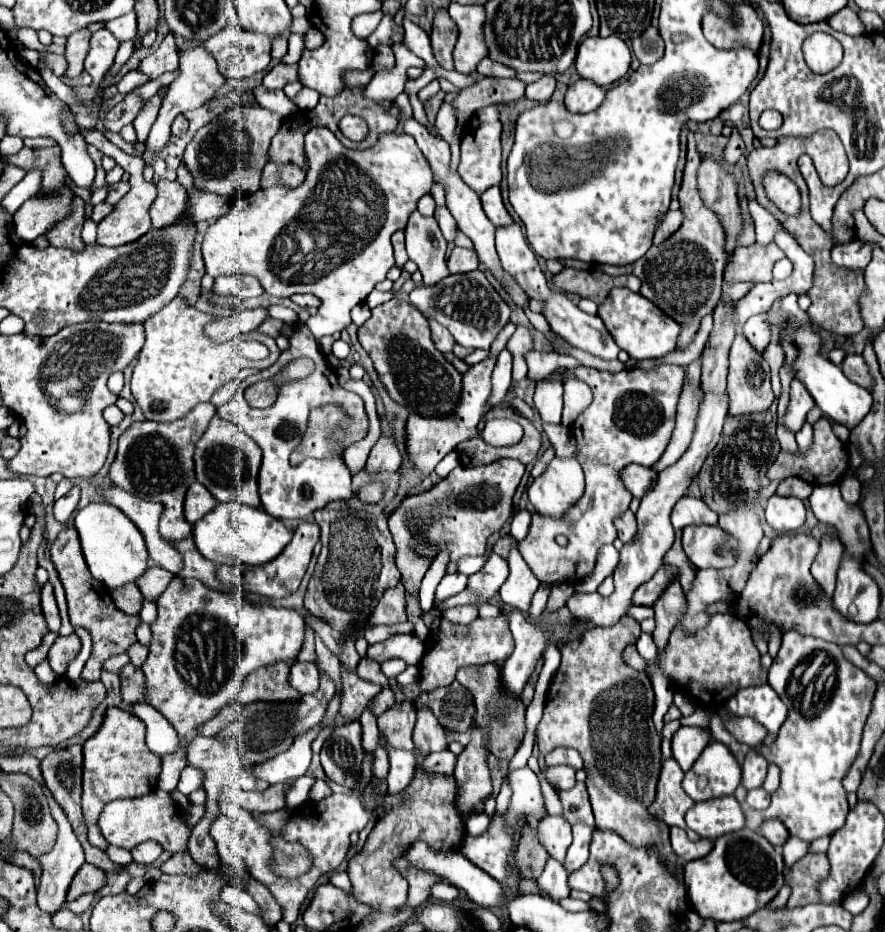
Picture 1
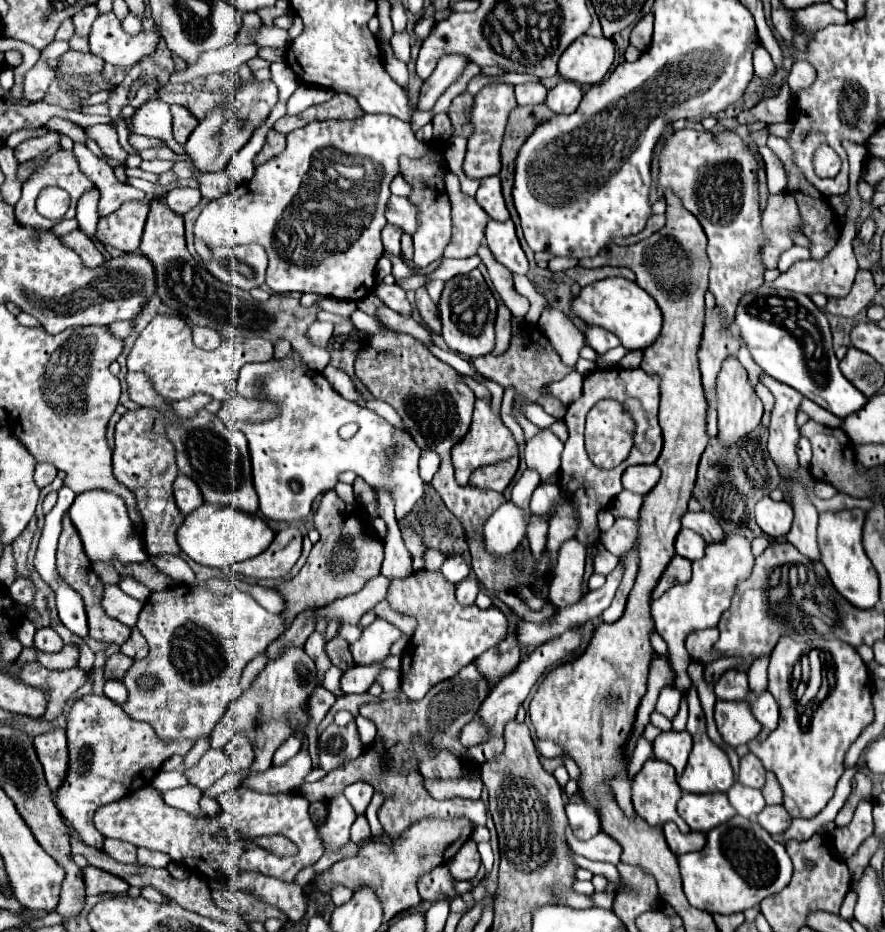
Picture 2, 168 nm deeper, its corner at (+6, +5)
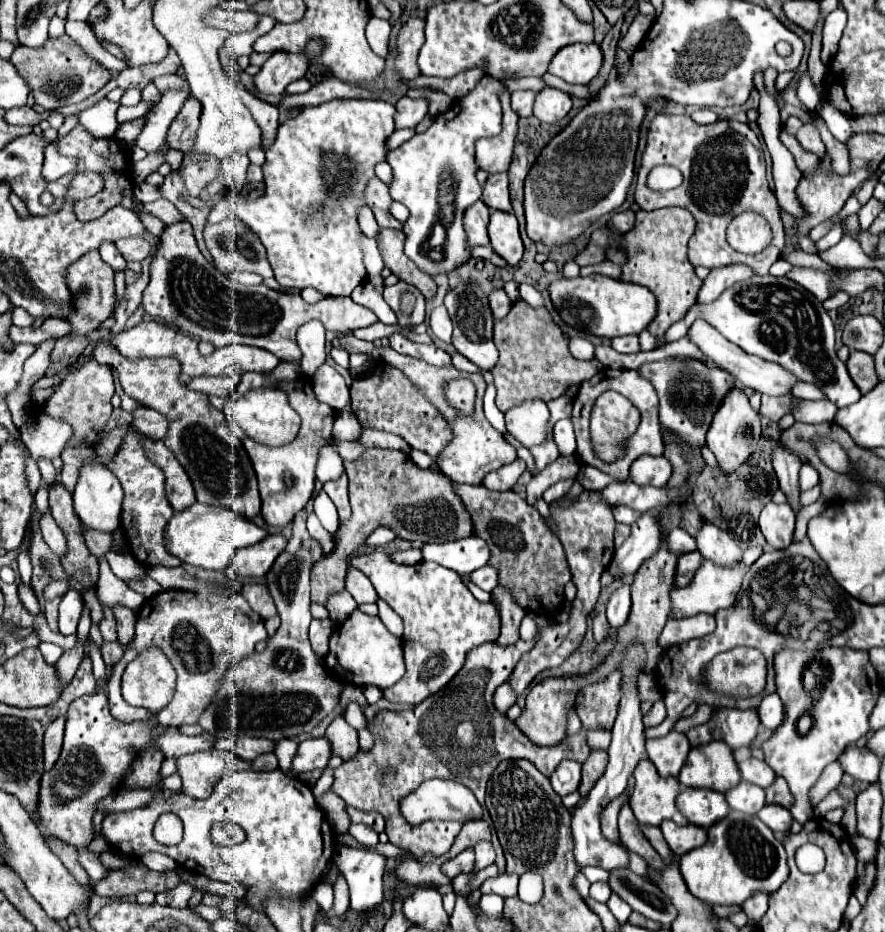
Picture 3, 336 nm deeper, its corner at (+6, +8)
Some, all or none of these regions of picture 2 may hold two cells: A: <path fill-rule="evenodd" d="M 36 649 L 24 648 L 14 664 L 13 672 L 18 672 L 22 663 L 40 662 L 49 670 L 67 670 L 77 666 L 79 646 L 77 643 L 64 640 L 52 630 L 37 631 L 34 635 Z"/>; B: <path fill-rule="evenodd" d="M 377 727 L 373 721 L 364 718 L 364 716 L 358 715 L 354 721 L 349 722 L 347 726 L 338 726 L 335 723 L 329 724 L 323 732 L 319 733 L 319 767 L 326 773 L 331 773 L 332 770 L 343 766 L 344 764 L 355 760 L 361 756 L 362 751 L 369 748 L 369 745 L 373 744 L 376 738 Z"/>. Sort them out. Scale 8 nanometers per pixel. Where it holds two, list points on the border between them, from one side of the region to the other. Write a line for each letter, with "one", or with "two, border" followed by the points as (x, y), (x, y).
A: two, border (64, 643), (58, 651), (45, 652), (39, 648), (36, 649)
B: two, border (354, 720), (358, 738), (363, 749)

